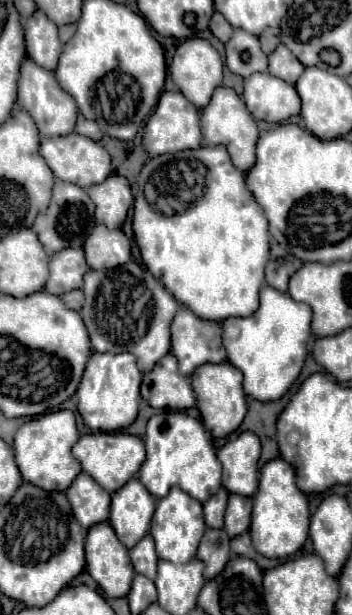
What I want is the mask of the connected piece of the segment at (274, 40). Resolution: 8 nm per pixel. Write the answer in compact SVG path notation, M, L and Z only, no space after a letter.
M267 28L267 30L259 36L259 40L261 40L263 52L265 52L265 54L271 54L271 52L277 48L277 44L279 44L279 30Z

